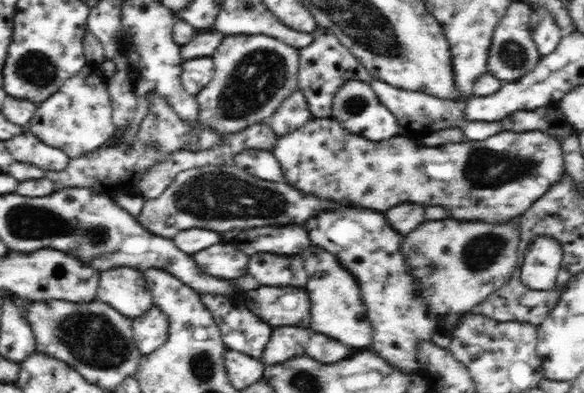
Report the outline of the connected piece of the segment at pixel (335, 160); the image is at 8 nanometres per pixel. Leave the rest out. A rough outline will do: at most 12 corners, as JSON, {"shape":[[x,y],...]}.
{"shape":[[329,116],[279,136],[286,183],[352,207],[519,217],[565,171],[540,130],[428,147]]}

